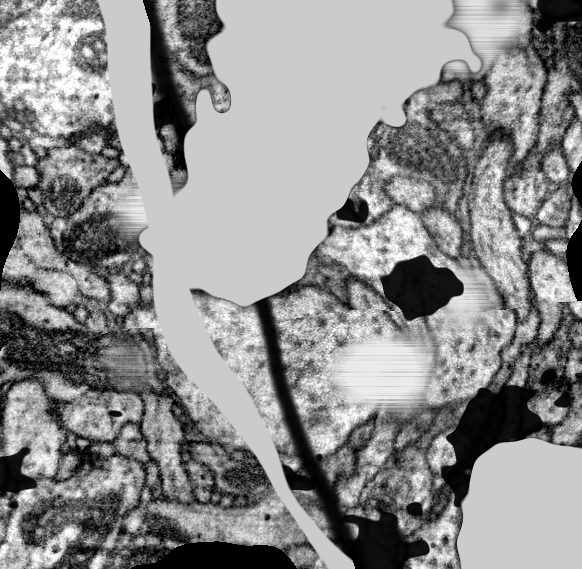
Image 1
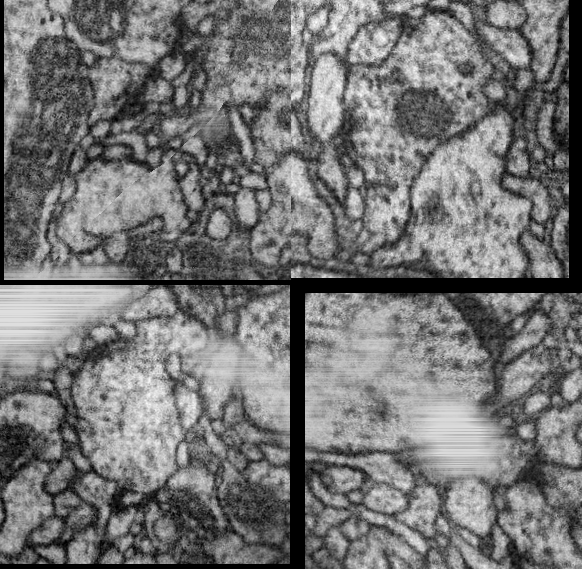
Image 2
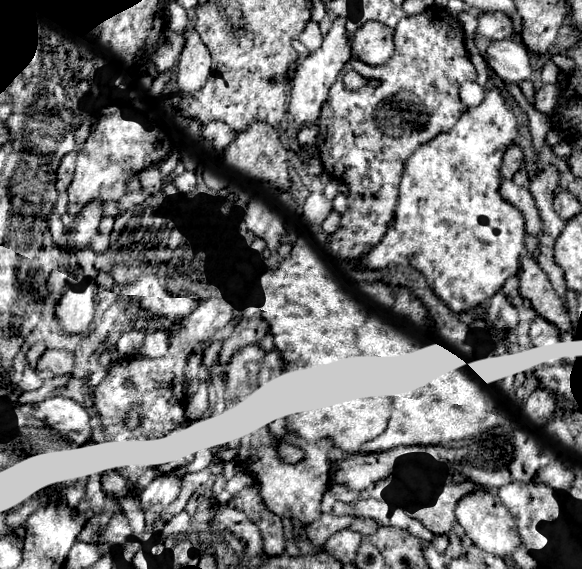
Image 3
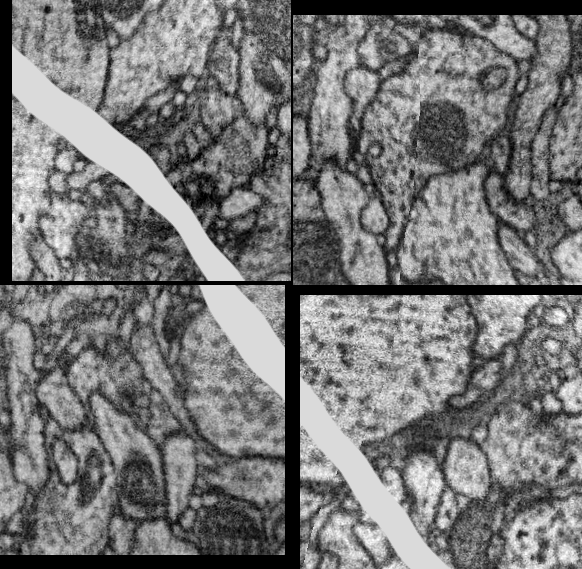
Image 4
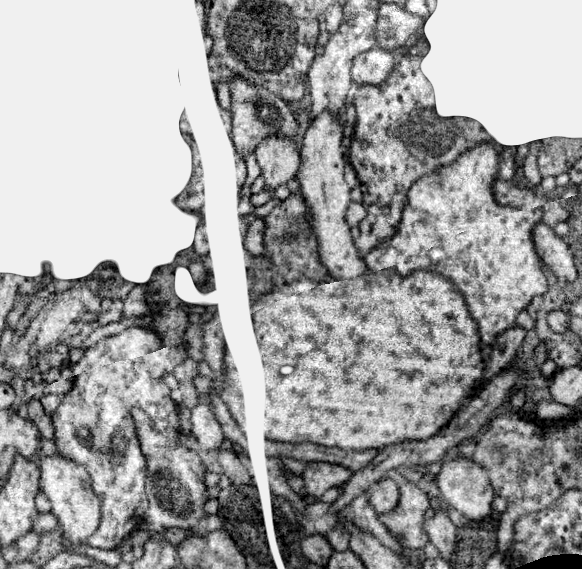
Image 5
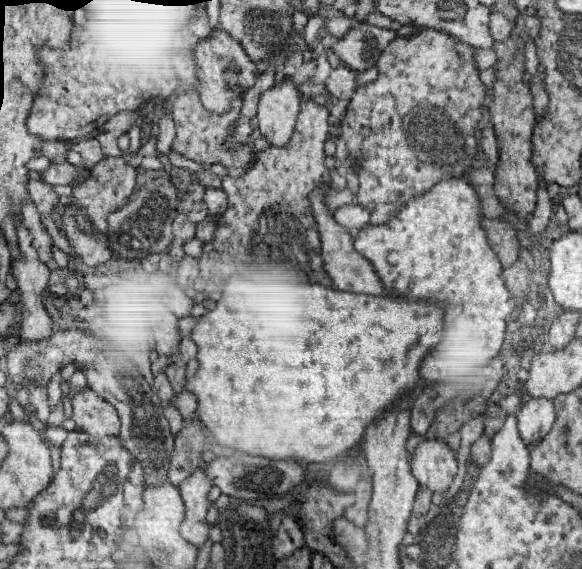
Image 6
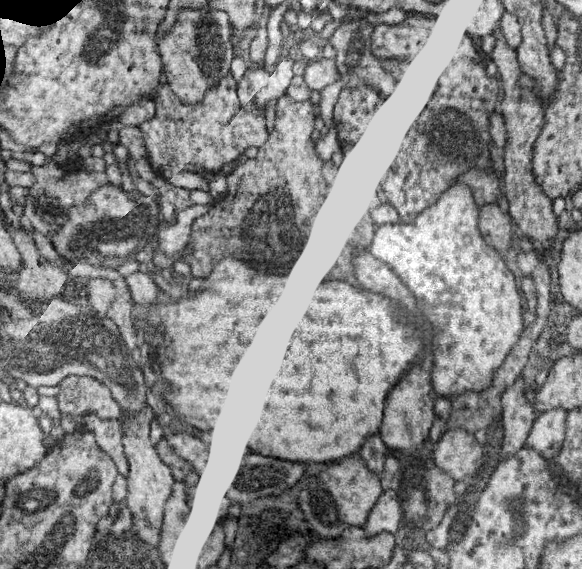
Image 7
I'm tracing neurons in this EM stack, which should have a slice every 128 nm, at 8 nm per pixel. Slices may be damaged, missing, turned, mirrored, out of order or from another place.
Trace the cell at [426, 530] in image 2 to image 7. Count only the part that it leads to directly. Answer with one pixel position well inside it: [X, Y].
[355, 552]

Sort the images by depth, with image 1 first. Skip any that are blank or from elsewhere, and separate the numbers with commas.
1, 7, 6, 4, 5, 2, 3

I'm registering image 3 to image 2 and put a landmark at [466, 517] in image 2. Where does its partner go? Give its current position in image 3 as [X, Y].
[474, 521]

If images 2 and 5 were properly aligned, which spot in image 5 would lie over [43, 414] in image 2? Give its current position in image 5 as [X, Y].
[39, 427]

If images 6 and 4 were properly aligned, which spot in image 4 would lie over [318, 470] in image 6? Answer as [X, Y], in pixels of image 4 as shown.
[318, 496]

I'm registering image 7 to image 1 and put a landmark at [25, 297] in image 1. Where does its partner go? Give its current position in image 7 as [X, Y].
[10, 301]

